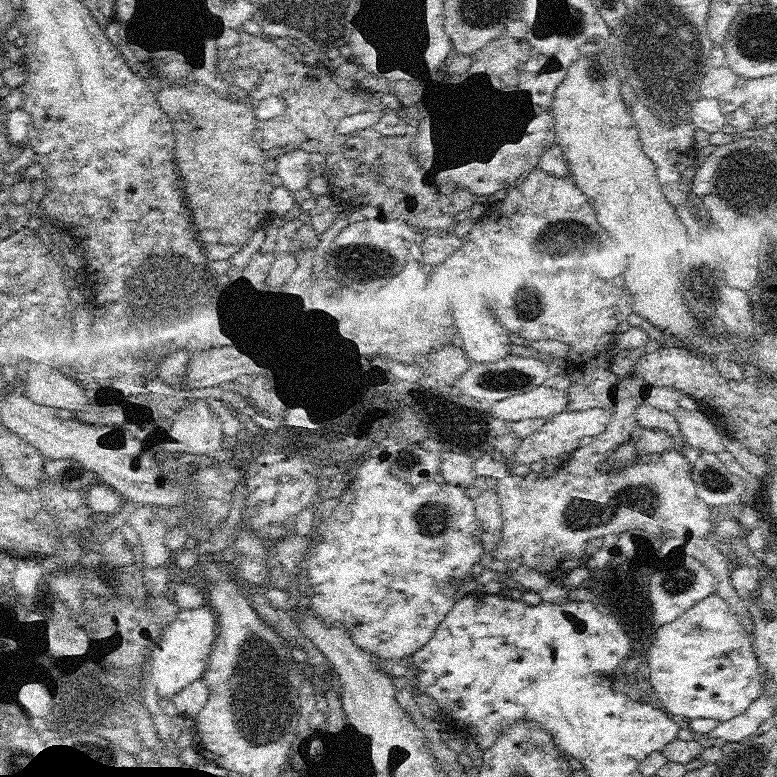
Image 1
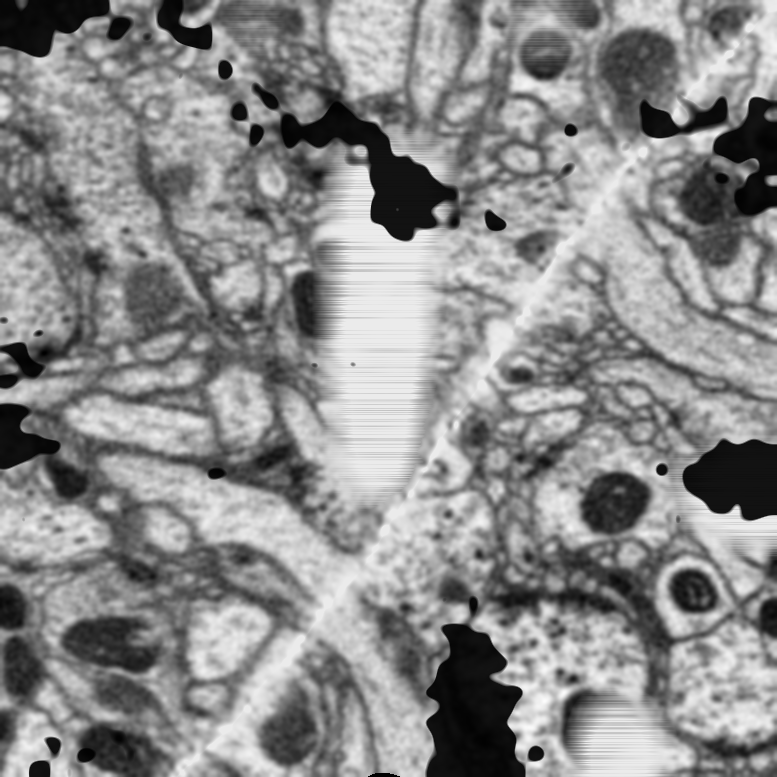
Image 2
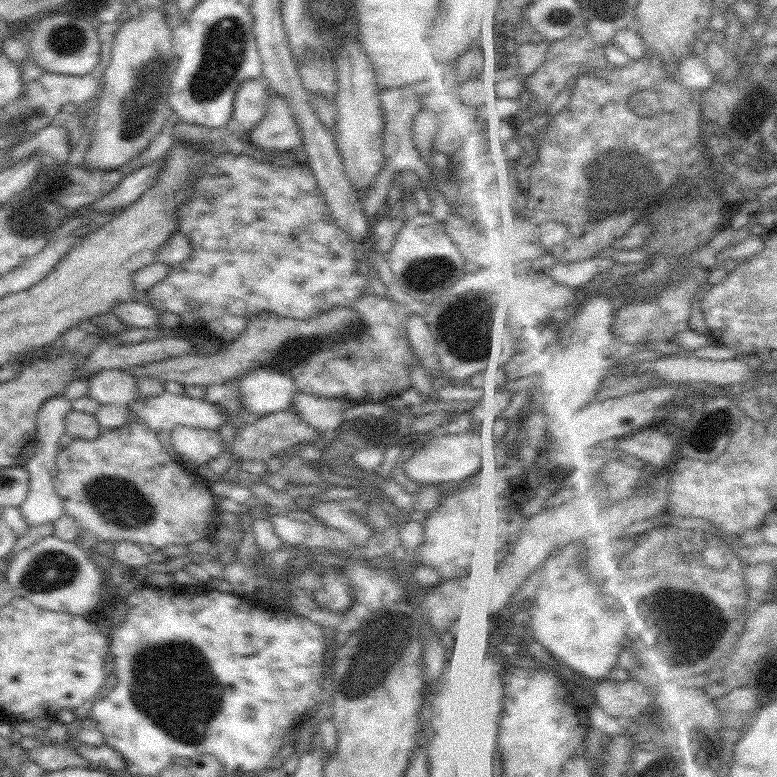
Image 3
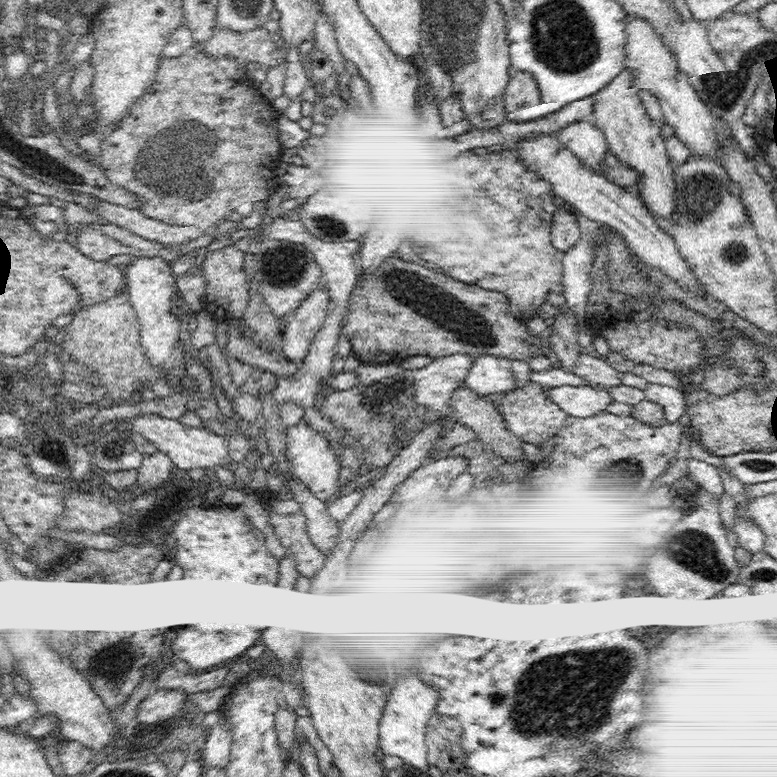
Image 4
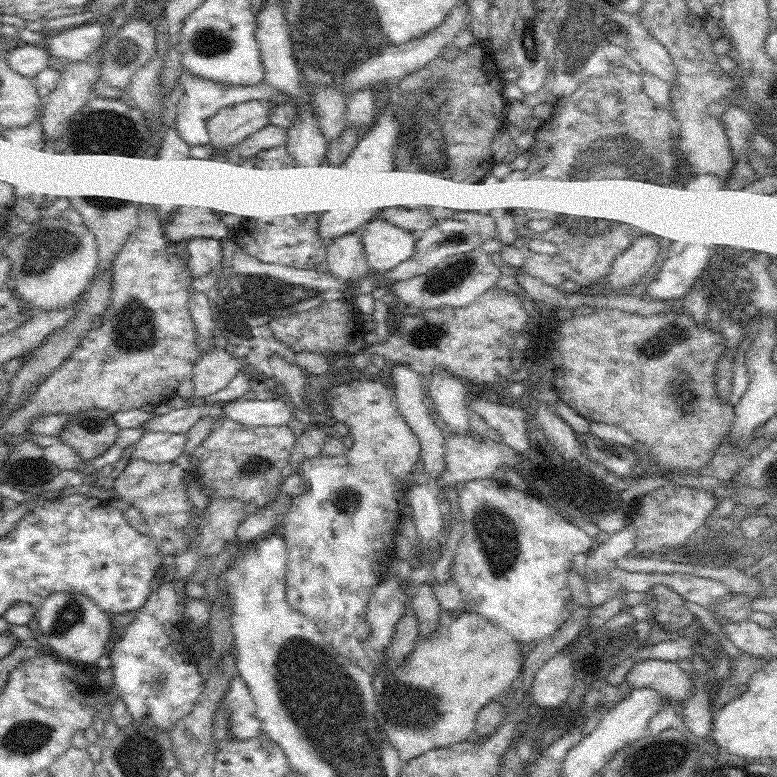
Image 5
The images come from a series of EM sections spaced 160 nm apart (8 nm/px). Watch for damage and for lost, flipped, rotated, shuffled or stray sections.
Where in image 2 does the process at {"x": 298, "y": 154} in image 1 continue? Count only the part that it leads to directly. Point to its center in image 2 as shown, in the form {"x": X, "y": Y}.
{"x": 272, "y": 181}

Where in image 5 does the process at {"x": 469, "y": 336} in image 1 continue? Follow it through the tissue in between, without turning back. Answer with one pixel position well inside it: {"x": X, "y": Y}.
{"x": 252, "y": 413}

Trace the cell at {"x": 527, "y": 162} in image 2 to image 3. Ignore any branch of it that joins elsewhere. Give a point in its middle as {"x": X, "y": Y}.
{"x": 279, "y": 130}

